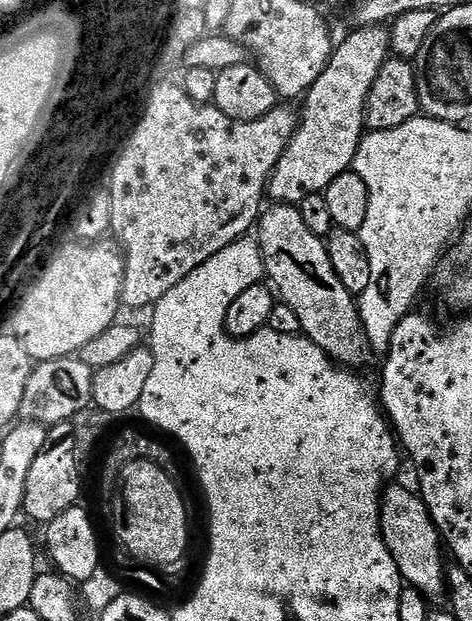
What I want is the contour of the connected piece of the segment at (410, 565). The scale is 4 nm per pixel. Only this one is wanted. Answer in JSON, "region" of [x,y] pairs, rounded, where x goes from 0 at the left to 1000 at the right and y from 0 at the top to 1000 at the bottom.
{"region":[[[831,778],[814,791],[811,810],[803,813],[803,845],[816,879],[841,905],[841,918],[856,936],[879,947],[909,969],[949,958],[947,915],[939,908],[943,878],[922,850],[917,834],[886,791],[869,792],[850,781]]]}

